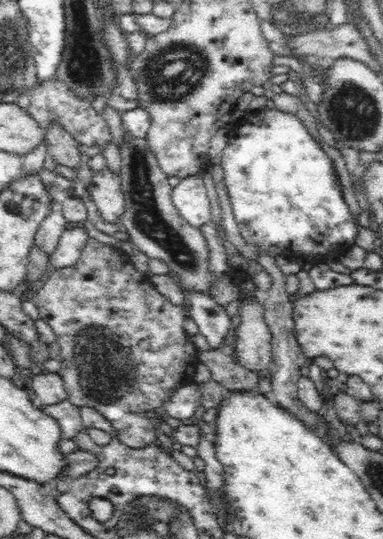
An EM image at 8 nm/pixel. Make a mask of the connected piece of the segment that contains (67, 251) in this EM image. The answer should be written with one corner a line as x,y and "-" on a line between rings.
69,225
59,238
56,252
49,256
50,267
64,268
76,264
88,239
88,233
82,225

